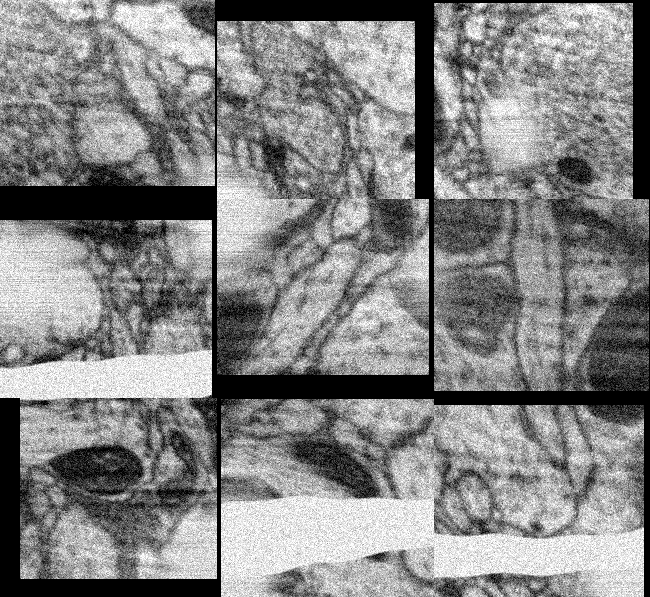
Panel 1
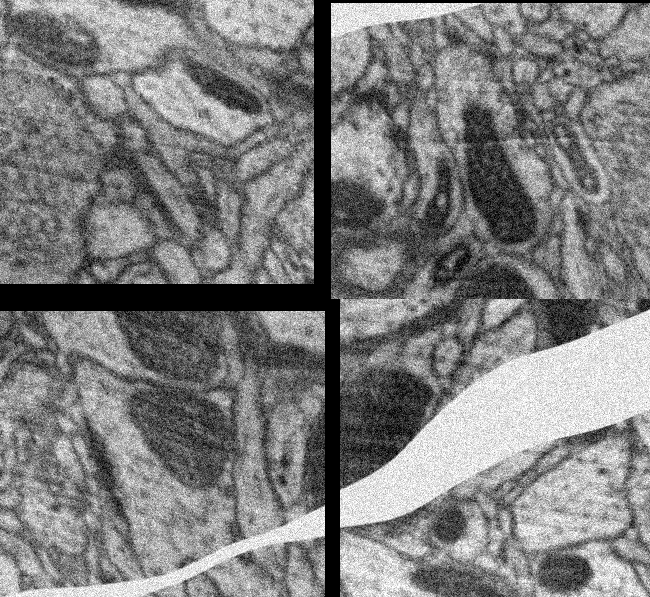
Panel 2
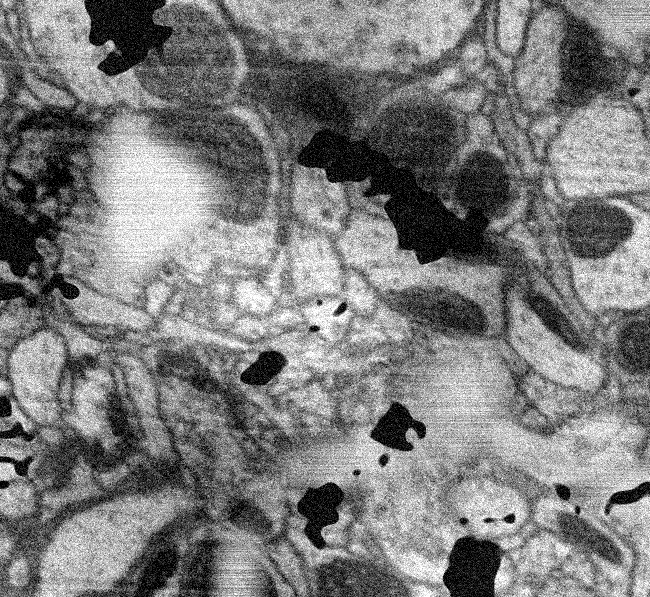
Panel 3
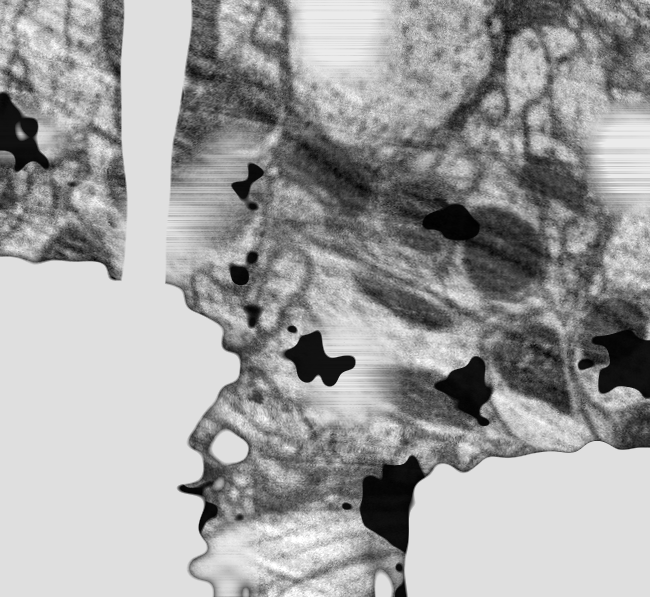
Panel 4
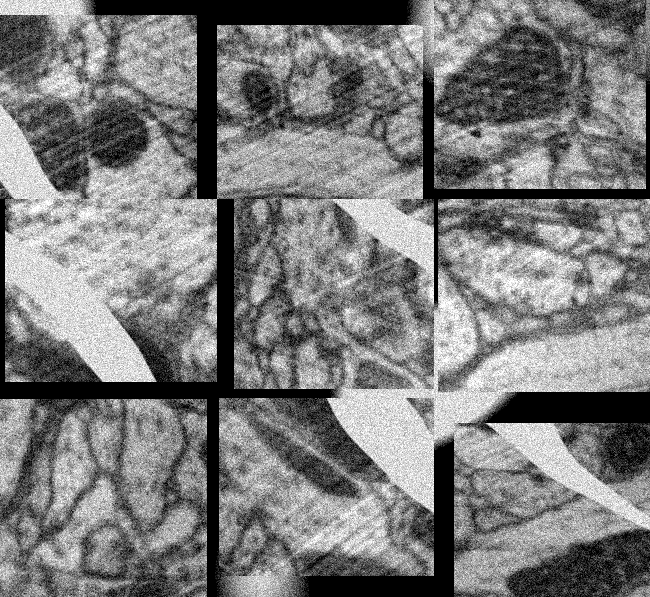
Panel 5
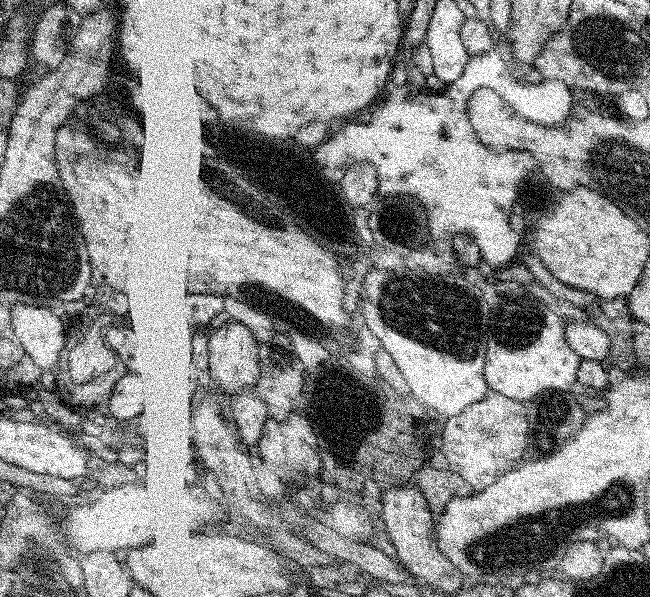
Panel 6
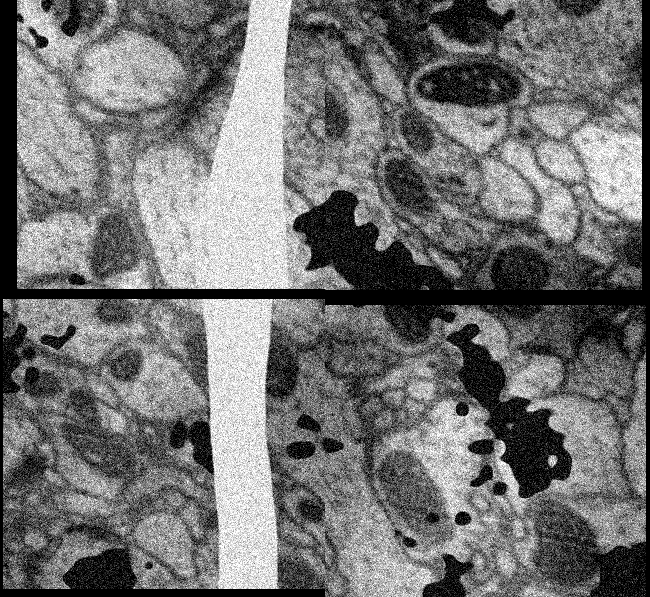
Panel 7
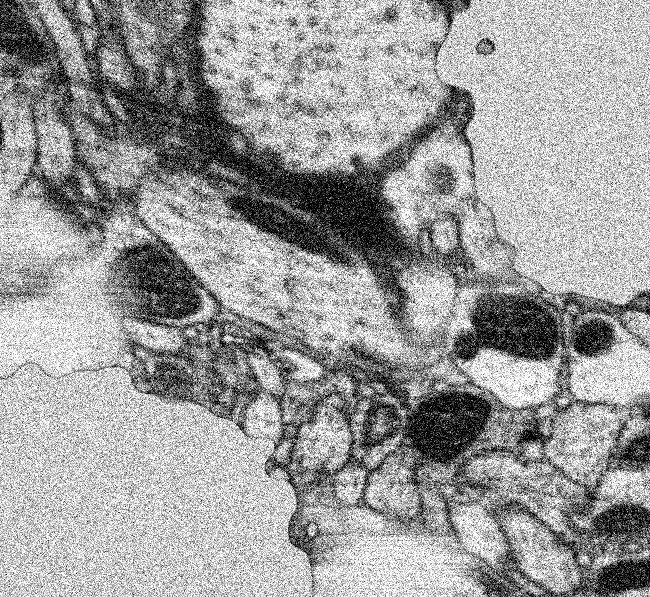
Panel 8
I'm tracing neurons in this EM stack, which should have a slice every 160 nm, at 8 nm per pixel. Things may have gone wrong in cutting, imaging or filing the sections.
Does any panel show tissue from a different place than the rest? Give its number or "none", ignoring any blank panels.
7

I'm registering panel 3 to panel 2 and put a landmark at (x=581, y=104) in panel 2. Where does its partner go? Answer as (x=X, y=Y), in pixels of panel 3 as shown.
(x=321, y=388)

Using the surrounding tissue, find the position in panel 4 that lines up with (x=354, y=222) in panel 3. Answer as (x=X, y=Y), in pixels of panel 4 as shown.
(x=345, y=272)

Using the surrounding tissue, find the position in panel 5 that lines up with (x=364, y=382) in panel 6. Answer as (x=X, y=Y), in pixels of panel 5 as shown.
(x=363, y=49)

